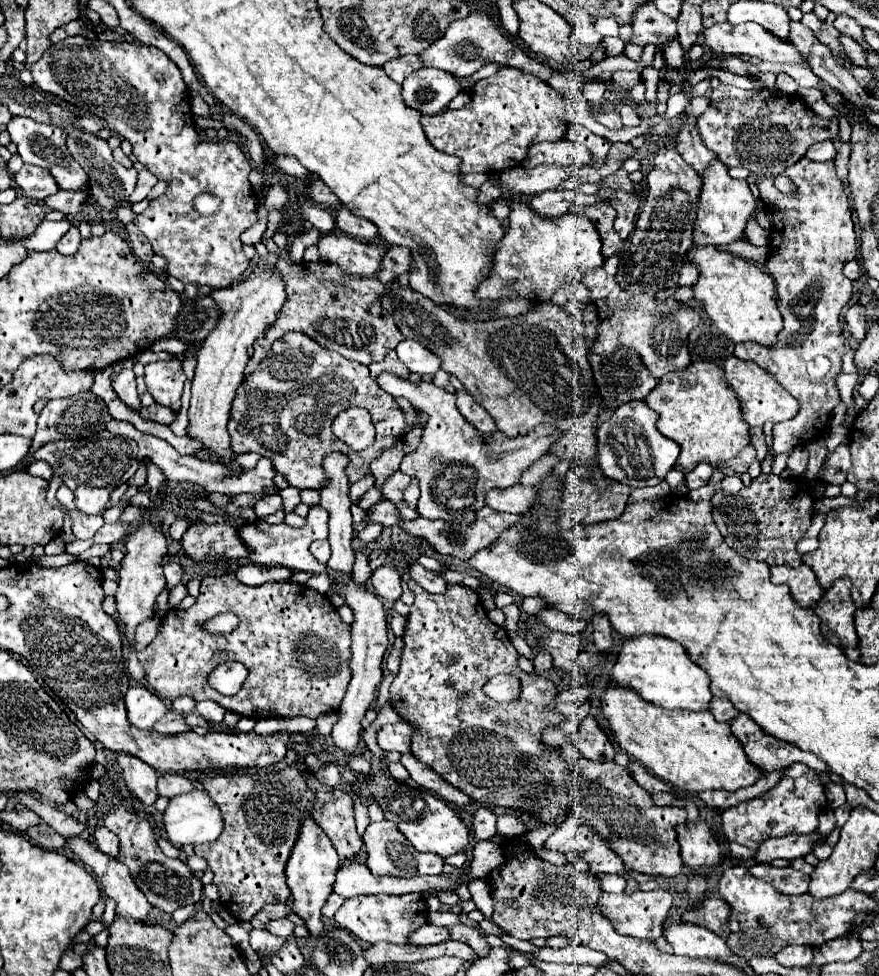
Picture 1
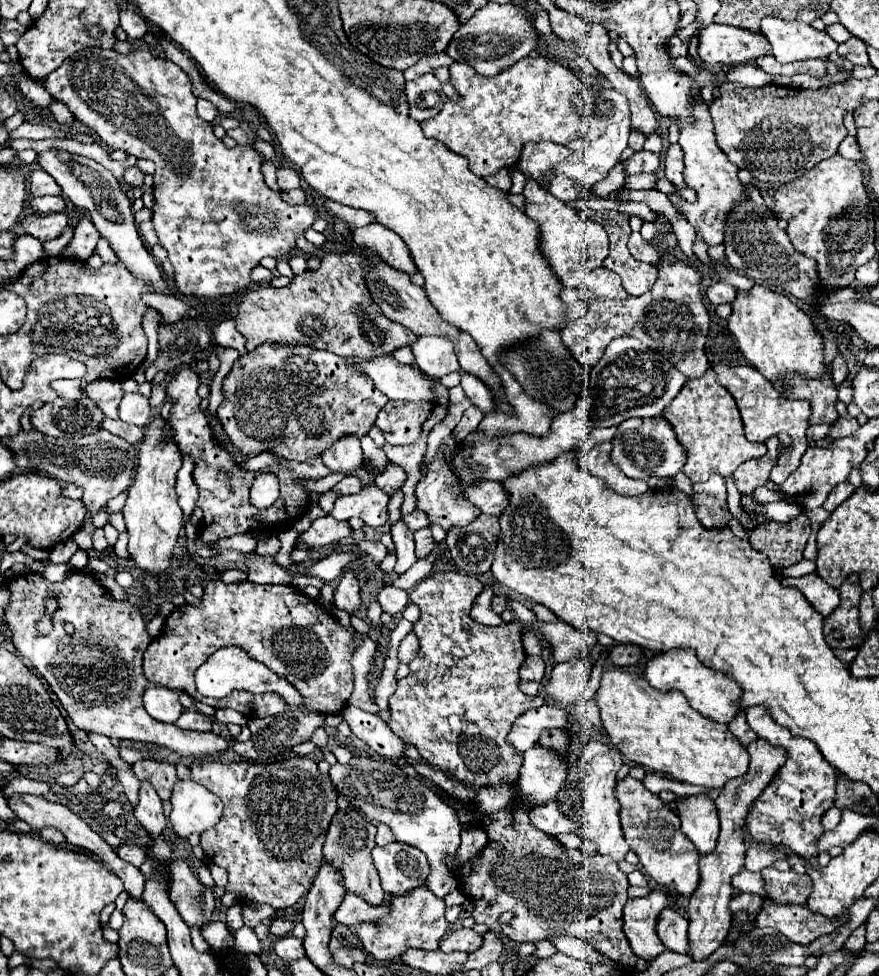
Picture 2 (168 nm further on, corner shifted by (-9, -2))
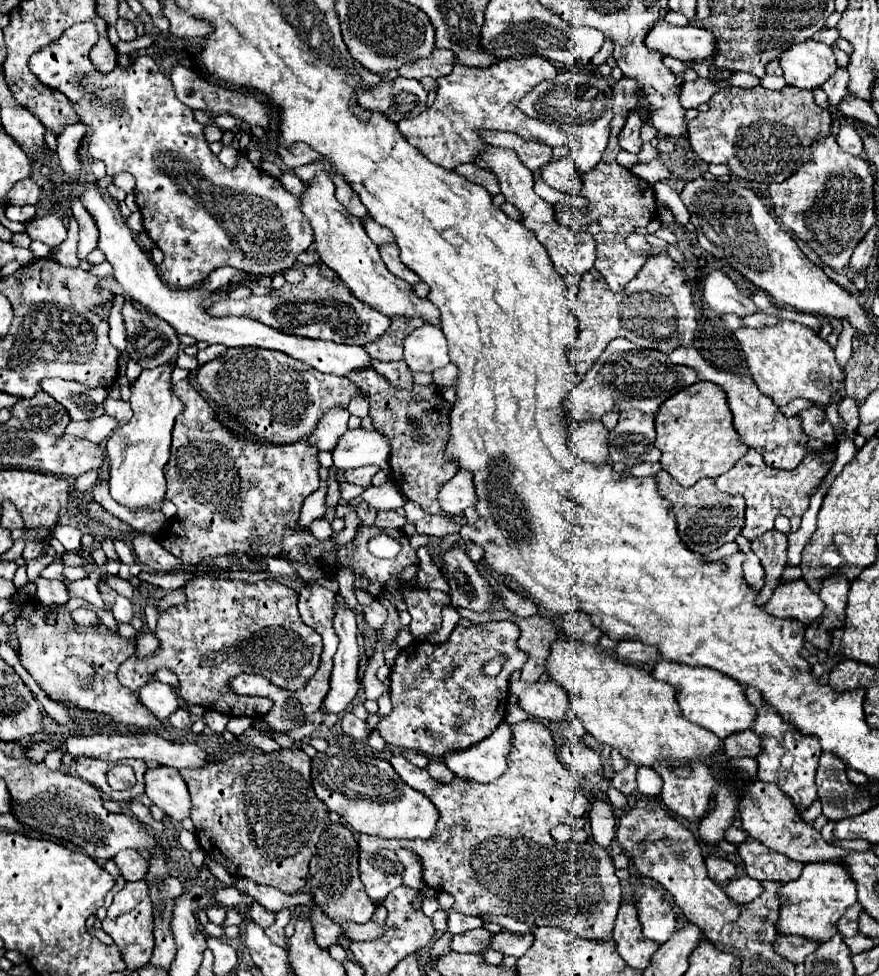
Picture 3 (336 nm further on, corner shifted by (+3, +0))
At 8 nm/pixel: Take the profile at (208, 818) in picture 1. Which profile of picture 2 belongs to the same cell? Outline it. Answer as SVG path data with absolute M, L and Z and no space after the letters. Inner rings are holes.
M178 780L172 790L172 828L178 836L190 836L194 832L202 834L212 828L220 816L224 804L216 794L192 780Z

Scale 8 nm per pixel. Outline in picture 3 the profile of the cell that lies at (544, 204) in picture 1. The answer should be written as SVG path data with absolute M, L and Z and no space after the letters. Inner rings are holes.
M566 156L566 158L560 158L560 160L552 160L550 164L546 164L542 168L542 180L560 190L560 192L570 192L570 194L578 194L582 190L582 178L572 174L576 172L574 166L572 166L572 158Z

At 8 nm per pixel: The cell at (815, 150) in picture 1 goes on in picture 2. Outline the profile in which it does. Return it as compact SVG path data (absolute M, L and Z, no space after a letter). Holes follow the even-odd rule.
M846 136L846 138L840 142L838 154L842 154L842 156L848 158L848 160L862 160L860 146L858 146L858 142L856 142L856 136Z

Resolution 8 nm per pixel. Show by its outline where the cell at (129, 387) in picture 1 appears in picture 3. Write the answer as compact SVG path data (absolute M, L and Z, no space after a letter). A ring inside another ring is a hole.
M108 398L106 402L104 402L104 410L106 410L106 414L108 416L112 416L112 418L116 418L118 422L122 422L122 424L126 424L130 418L132 418L132 408L130 408L130 402L126 402L126 400L122 400L122 398Z

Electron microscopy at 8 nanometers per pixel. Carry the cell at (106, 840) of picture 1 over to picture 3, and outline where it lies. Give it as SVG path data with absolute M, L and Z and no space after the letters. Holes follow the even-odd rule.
M124 850L124 852L118 852L114 858L116 866L120 868L120 874L124 876L124 880L128 882L134 882L134 880L142 880L144 878L144 872L148 868L148 862L146 858L136 852L136 850Z

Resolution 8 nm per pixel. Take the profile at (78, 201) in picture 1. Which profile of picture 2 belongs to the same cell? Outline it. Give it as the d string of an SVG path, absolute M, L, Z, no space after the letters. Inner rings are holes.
M42 196L42 198L32 198L30 208L36 214L52 214L52 212L62 212L66 204L62 196Z

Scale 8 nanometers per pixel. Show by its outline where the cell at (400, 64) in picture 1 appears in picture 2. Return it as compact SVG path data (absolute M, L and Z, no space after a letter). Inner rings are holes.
M446 52L424 56L424 58L420 58L420 62L416 62L414 66L410 66L408 70L404 70L404 78L406 80L416 80L416 78L428 74L428 72L434 72L440 66L452 66L452 64L454 64L454 60L448 58Z

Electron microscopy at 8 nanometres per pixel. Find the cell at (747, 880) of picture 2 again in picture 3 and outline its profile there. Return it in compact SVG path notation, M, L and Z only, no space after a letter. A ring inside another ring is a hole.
M708 856L706 858L706 868L708 868L708 876L716 882L716 884L726 884L734 878L736 874L736 866L734 862L726 860L726 858L718 858L718 856Z

